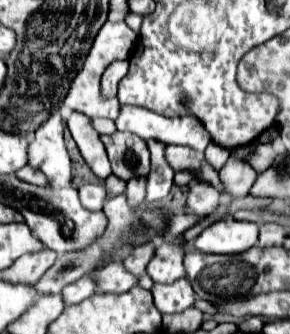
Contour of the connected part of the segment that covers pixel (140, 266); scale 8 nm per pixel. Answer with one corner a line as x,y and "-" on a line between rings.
148,242
148,244
136,246
136,248
134,248
134,252
132,252
132,256
124,260
124,266
126,266
132,274
140,276
140,286
142,286
142,288
146,288
146,290
150,290
150,288
152,288
152,284
142,284
142,272
146,270
148,262
152,260
154,250
156,250
156,246
154,246
152,242

